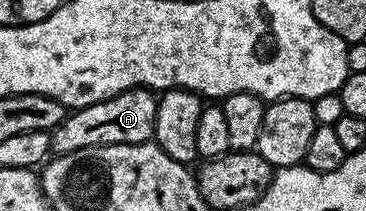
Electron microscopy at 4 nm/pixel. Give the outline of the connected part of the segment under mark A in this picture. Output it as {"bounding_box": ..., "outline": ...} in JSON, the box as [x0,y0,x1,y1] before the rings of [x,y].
{"bounding_box":[50,88,158,154],"outline":[[[133,88],[87,108],[73,109],[50,132],[54,154],[100,147],[101,144],[138,144],[154,140],[158,96],[148,88]]]}

